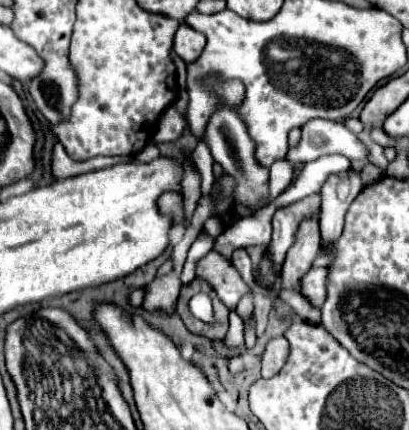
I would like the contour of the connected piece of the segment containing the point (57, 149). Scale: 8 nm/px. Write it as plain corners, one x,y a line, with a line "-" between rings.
60,143
52,147
52,175
56,179
66,179
66,177
98,171
120,161
130,161
130,159
128,157
92,157
88,161
72,161

